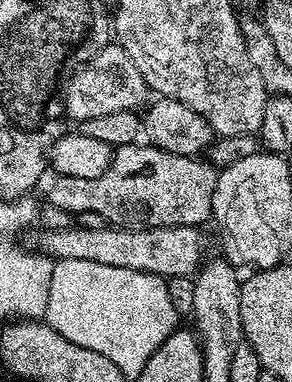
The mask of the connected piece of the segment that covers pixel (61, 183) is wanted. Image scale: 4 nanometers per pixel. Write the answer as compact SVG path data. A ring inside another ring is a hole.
M150 144L117 146L111 155L109 168L105 168L101 176L93 176L93 180L81 176L52 177L45 198L72 216L81 212L98 212L110 225L133 230L158 226L202 227L203 221L212 217L216 175L216 167L198 157L177 156Z

